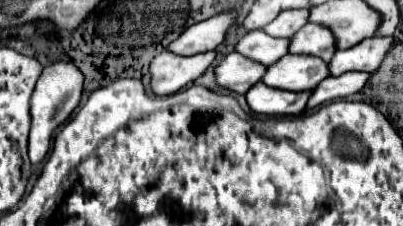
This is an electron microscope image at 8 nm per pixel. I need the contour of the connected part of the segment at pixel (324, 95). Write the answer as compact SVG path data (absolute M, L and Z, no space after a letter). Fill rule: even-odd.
M349 72L349 74L341 74L337 78L331 76L331 78L321 80L309 96L307 110L317 108L325 102L333 102L333 100L339 100L339 98L347 98L351 94L357 94L365 86L367 78L369 78L367 72Z

